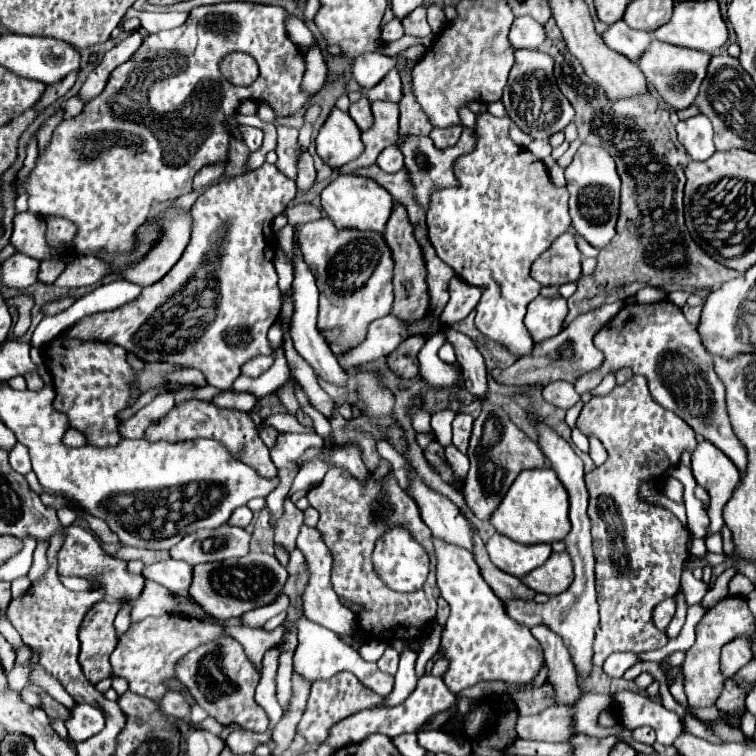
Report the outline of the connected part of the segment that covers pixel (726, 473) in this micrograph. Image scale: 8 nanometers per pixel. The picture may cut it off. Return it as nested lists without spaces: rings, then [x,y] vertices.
[[[707,440],[697,444],[697,448],[693,450],[691,470],[693,470],[697,484],[703,486],[711,496],[711,502],[707,508],[707,514],[711,520],[709,530],[705,534],[705,538],[707,538],[711,534],[721,532],[723,506],[729,502],[729,498],[741,478],[739,478],[737,466]]]

